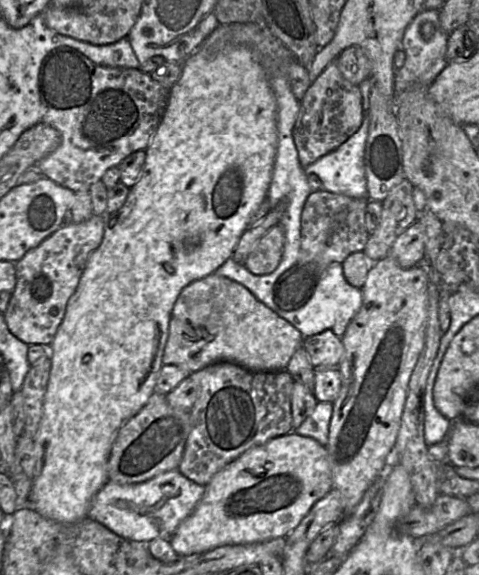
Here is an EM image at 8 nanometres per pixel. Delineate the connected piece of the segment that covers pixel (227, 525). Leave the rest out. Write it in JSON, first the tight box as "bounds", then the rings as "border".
{"bounds":[170,431,332,556],"border":[[[291,431],[248,449],[217,472],[206,485],[204,495],[194,511],[179,524],[170,537],[171,547],[179,556],[189,556],[228,545],[251,544],[285,537],[332,488],[327,448],[313,438]]]}

